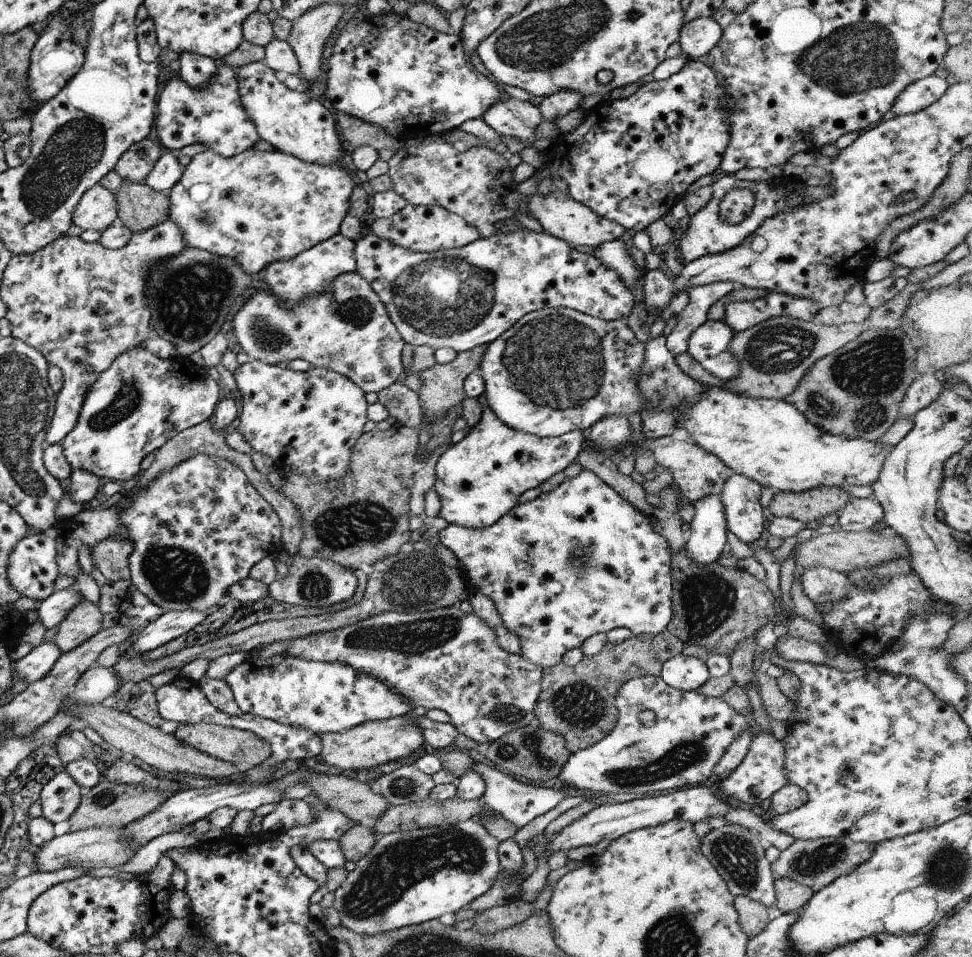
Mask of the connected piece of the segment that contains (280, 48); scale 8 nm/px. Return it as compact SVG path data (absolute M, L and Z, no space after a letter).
M277 38L271 39L263 47L264 57L263 62L265 66L268 66L271 70L274 70L279 76L285 74L293 74L298 77L300 84L307 90L309 84L301 72L299 72L298 60L295 58L291 47L287 42L279 40Z

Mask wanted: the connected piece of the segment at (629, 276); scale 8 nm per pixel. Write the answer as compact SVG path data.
M619 238L599 244L591 256L598 258L603 266L611 268L619 276L623 286L631 292L645 272L641 272L633 265L633 260L626 252L626 249L625 242Z

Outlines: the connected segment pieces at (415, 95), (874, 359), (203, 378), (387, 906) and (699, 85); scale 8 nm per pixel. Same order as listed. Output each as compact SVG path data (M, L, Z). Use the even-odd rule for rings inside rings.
M365 10L357 18L351 16L334 39L323 95L337 114L342 112L367 124L374 124L387 136L401 141L445 134L459 129L465 120L481 119L487 108L505 100L506 93L469 64L458 36L417 24L405 14L390 11L372 15Z
M899 327L893 330L863 329L857 338L813 362L807 368L807 372L801 376L794 391L784 400L792 404L807 422L816 426L821 432L876 442L895 422L899 403L905 396L907 386L919 376L919 373L915 372L913 360L915 360L914 344L911 344L911 340L901 332Z
M143 347L119 354L111 366L97 376L89 386L75 428L66 434L60 445L70 469L85 470L104 481L115 481L123 485L140 473L140 462L155 449L163 446L178 432L207 421L219 402L218 384L211 379L202 364L195 365L188 357L161 360Z
M473 819L457 824L439 824L415 829L399 830L394 833L378 835L375 844L365 856L355 862L354 870L345 876L333 892L331 907L337 910L339 925L359 936L373 936L404 926L413 926L436 919L449 912L457 912L483 892L487 892L499 870L496 853L498 840Z
M687 58L685 66L669 78L636 87L627 98L608 98L583 113L584 119L575 129L564 134L559 132L549 148L542 152L543 165L535 170L536 192L545 196L553 187L551 180L561 178L573 200L589 207L597 216L634 231L644 230L645 226L667 214L697 178L714 174L727 146L727 92L719 86L713 71L696 59Z

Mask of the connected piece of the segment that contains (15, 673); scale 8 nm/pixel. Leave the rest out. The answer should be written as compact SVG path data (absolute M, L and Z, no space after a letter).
M52 641L35 646L26 656L16 660L13 664L11 669L13 682L21 680L29 685L31 682L39 680L53 668L53 664L57 662L60 654L61 650Z

